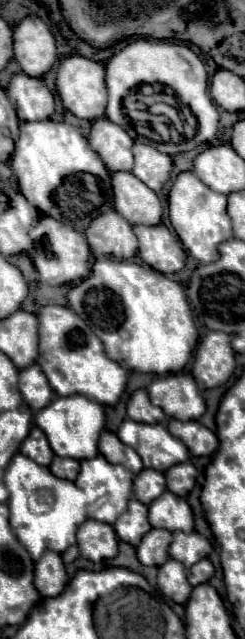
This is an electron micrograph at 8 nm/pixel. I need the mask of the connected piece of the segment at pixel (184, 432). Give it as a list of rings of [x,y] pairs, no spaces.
[[[171,419],[167,423],[169,433],[177,439],[181,439],[191,455],[201,457],[201,455],[213,455],[217,451],[217,435],[213,431],[209,431],[205,425],[201,425],[199,421],[189,421],[189,423],[181,423],[177,419]]]

